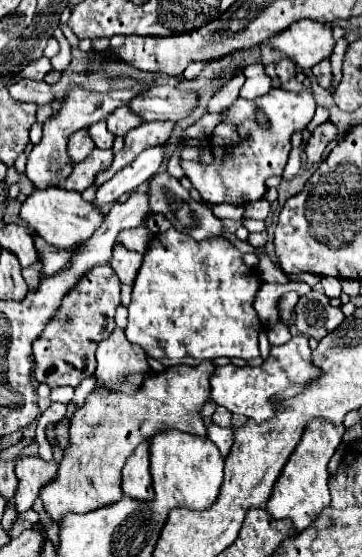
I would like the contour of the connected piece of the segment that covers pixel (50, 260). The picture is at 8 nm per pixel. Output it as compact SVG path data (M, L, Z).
M36 236L36 248L38 248L38 254L40 254L40 260L44 262L44 268L42 268L42 276L52 276L54 272L66 268L70 264L70 252L68 250L62 250L62 248L56 248L48 242L44 242L40 236Z

